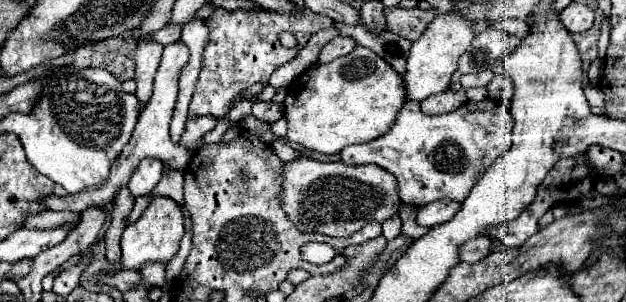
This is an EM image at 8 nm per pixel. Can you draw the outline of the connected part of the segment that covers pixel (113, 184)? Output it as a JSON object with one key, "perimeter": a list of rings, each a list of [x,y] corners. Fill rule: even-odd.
{"perimeter":[[[176,41],[176,43],[170,43],[170,45],[164,47],[162,61],[160,61],[160,67],[158,67],[158,73],[156,73],[156,79],[154,79],[154,95],[148,101],[146,109],[140,113],[140,119],[138,119],[136,129],[132,133],[132,139],[128,141],[128,147],[124,147],[120,159],[116,159],[114,167],[112,167],[112,173],[110,173],[110,179],[98,189],[88,189],[88,191],[82,191],[82,193],[76,193],[76,195],[66,195],[66,197],[50,195],[48,199],[44,199],[46,207],[50,207],[52,211],[84,213],[88,207],[104,207],[104,205],[108,205],[116,197],[116,191],[120,191],[120,187],[124,187],[128,183],[128,179],[132,177],[134,167],[146,157],[156,157],[160,161],[168,161],[172,169],[180,169],[180,171],[184,171],[188,167],[190,153],[186,151],[184,145],[176,147],[170,141],[170,135],[168,135],[168,127],[170,127],[170,119],[172,119],[176,95],[178,95],[180,71],[186,67],[186,63],[188,63],[188,47],[184,47],[182,41]]]}

